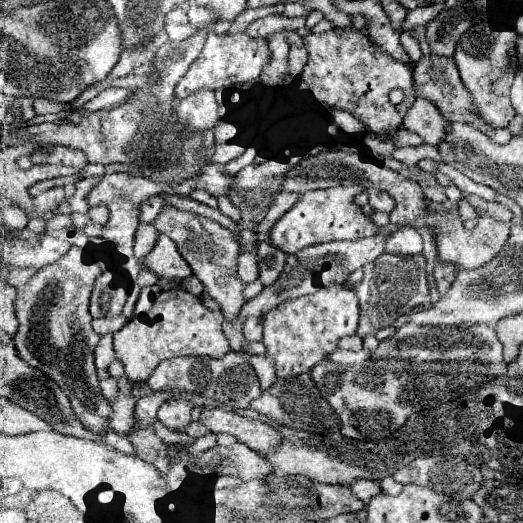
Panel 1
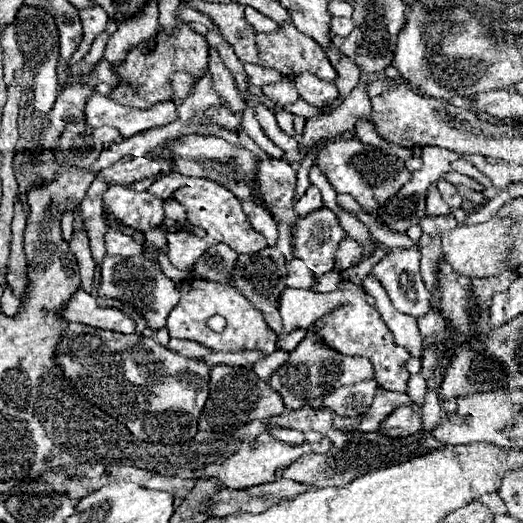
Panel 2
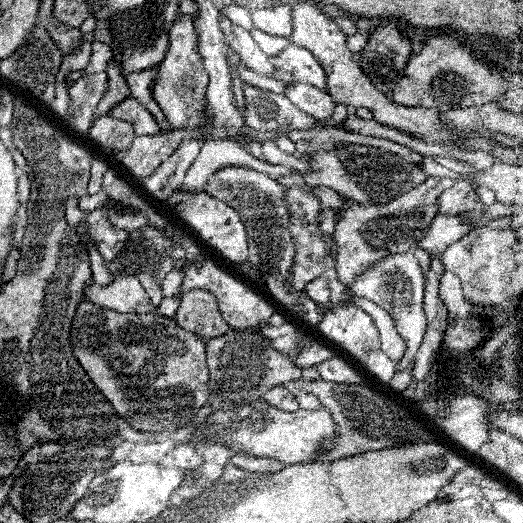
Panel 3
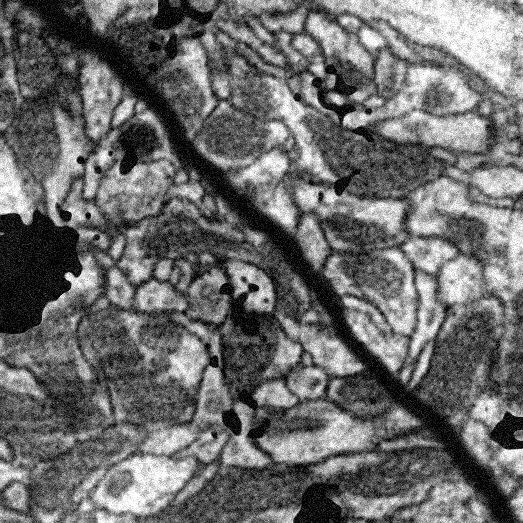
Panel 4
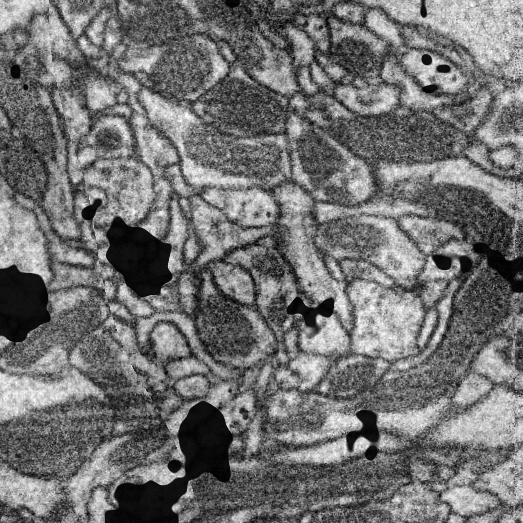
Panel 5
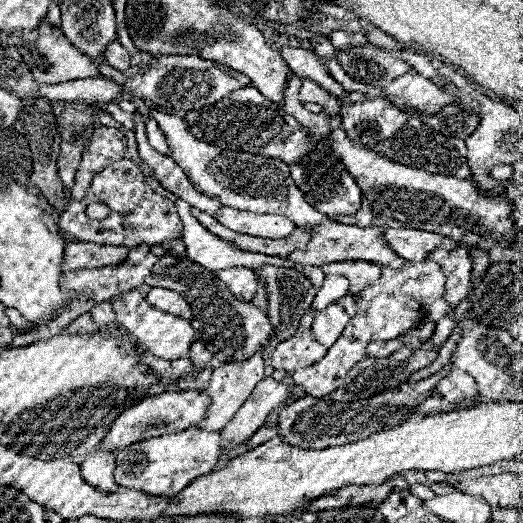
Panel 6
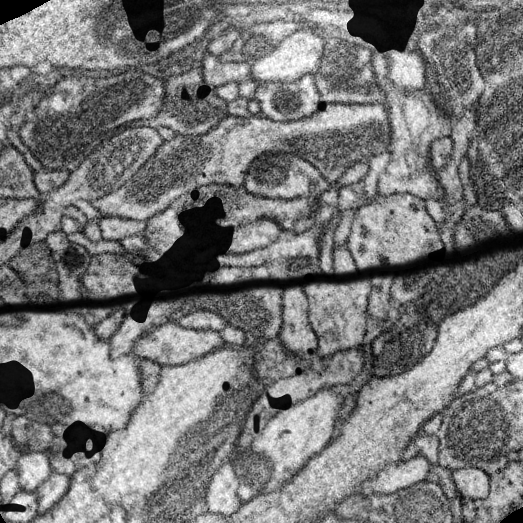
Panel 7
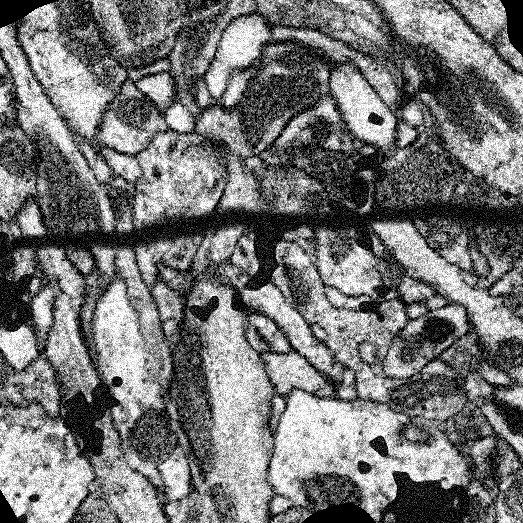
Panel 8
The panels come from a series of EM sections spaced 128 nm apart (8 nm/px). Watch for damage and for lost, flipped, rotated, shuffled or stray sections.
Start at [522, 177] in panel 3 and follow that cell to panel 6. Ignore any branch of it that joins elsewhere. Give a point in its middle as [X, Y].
[503, 173]

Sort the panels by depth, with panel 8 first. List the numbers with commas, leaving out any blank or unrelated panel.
8, 7, 6, 5, 4, 3, 2, 1

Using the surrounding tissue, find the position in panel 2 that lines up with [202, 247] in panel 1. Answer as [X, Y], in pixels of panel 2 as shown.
[311, 241]

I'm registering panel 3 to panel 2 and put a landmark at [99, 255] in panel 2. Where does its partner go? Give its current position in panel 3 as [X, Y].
[101, 234]

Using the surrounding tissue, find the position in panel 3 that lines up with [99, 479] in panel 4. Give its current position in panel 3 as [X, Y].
[98, 479]

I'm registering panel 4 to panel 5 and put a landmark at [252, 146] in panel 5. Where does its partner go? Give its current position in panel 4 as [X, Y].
[238, 178]

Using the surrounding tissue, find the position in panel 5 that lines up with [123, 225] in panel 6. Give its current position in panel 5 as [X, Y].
[119, 211]

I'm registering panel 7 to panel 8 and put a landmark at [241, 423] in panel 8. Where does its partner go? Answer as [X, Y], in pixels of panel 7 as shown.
[183, 398]

